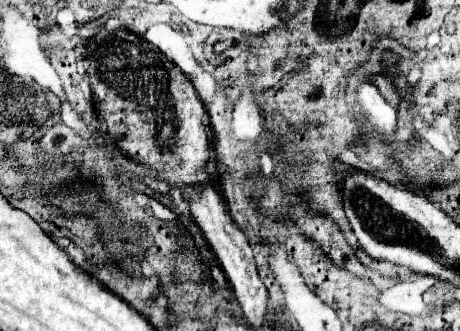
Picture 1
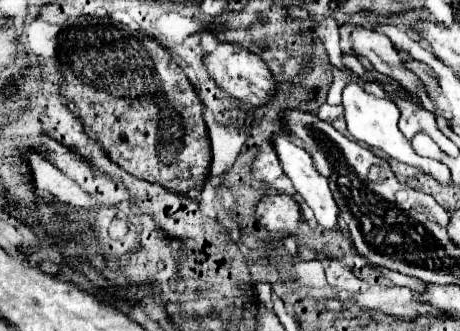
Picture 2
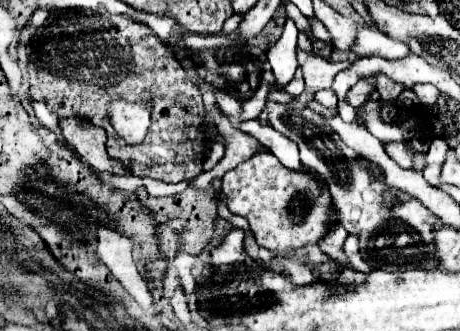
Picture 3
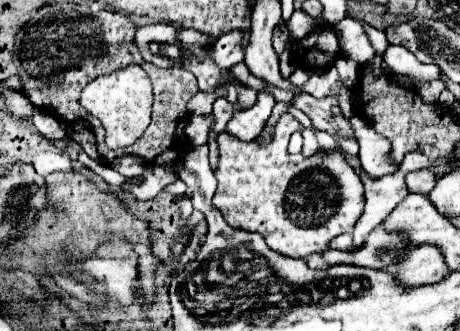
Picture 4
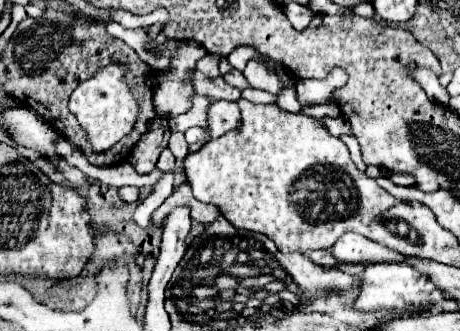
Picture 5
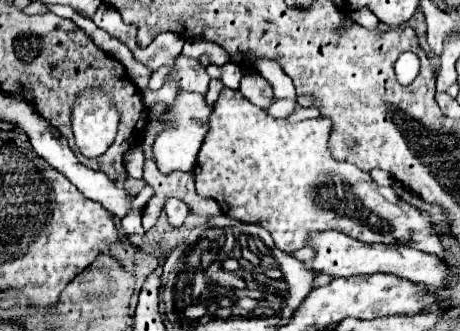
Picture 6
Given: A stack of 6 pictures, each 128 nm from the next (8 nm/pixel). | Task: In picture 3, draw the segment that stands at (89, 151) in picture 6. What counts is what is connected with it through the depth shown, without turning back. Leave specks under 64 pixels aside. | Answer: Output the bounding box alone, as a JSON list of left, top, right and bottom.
[110,100,150,144]

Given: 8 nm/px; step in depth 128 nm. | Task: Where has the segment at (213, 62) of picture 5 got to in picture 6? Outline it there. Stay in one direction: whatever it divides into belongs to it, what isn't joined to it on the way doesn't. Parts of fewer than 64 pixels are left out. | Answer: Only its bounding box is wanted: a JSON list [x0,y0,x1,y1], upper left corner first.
[168,56,210,94]

